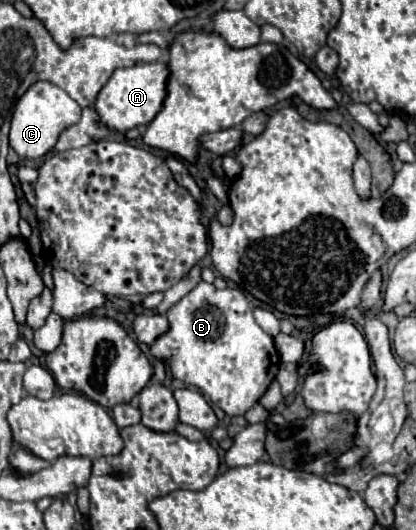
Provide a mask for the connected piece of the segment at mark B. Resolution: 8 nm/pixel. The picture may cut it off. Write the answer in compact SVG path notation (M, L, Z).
M201 281L167 311L169 331L153 345L151 355L169 365L175 379L195 385L229 417L245 415L267 391L279 371L273 337L253 319L253 309L241 289L217 289Z

